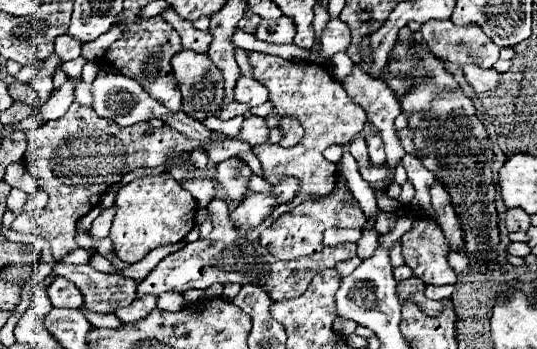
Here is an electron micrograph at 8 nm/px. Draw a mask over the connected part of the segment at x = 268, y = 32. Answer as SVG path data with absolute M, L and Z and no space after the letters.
M285 16L277 20L261 20L255 36L273 44L291 44L295 36L295 24L291 22L291 18Z

